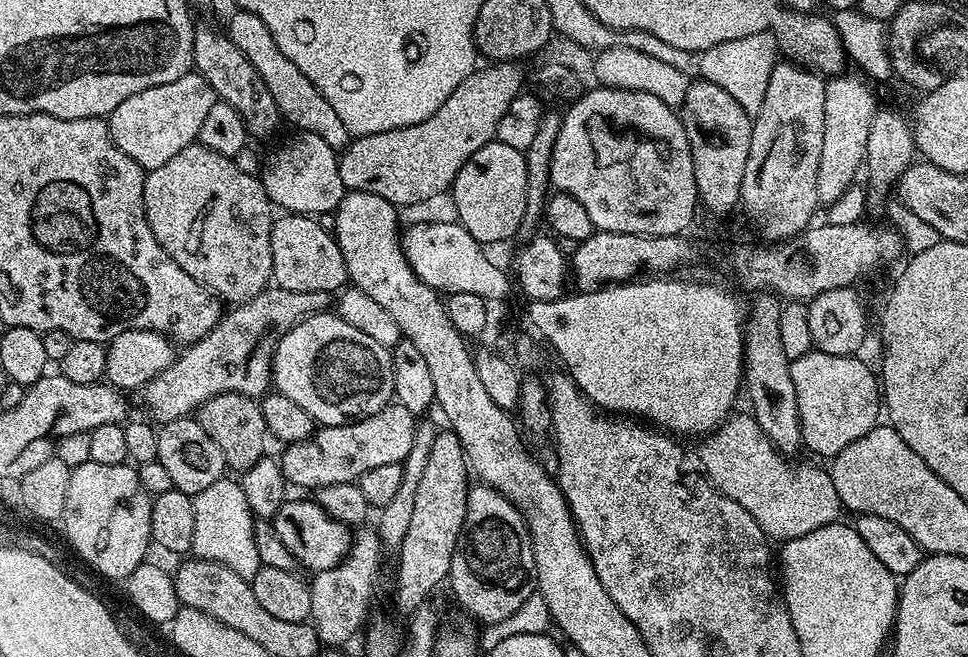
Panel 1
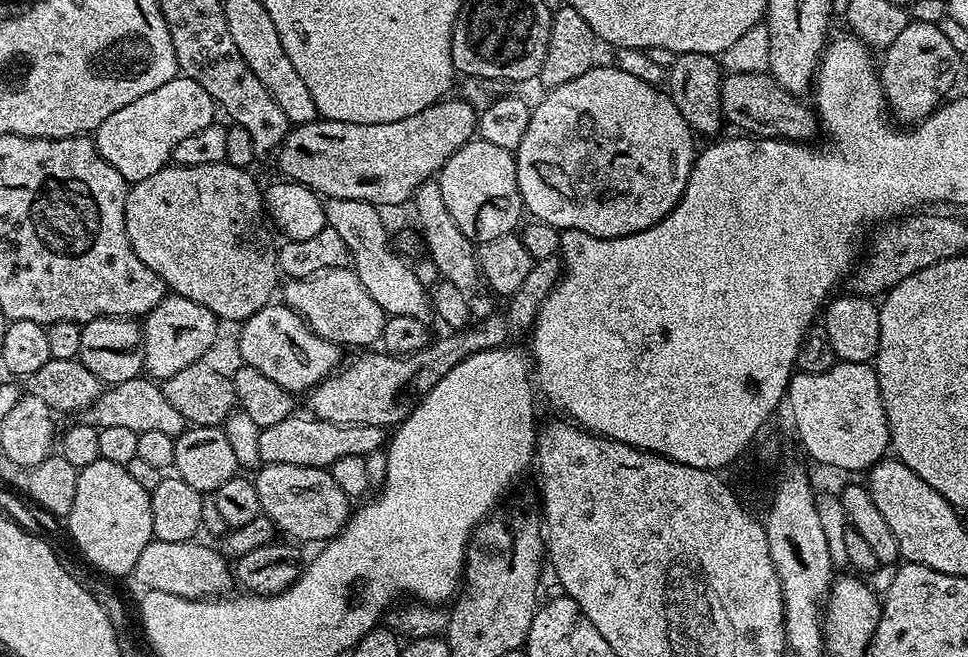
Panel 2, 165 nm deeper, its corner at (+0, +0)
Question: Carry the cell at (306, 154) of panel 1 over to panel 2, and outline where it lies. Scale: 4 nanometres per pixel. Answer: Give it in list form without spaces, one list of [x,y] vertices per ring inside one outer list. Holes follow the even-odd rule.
[[[327,199],[324,211],[327,227],[338,230],[351,252],[351,263],[356,277],[366,287],[366,292],[374,302],[383,308],[385,315],[429,321],[432,307],[428,288],[418,282],[413,267],[390,250],[388,230],[380,214],[381,209],[361,200]]]

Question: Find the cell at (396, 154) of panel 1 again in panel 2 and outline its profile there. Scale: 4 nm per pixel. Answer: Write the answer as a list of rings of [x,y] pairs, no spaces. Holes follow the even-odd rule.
[[[445,98],[398,122],[355,124],[317,118],[309,124],[295,125],[280,145],[278,157],[280,156],[280,168],[285,172],[283,175],[289,181],[305,184],[313,192],[329,200],[354,199],[377,206],[404,204],[415,197],[420,185],[440,173],[452,155],[473,139],[477,132],[478,112],[465,100]]]

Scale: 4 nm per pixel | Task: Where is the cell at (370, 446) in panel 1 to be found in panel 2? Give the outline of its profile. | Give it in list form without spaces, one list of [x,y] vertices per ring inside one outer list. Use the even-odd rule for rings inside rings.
[[[311,414],[287,416],[275,426],[261,428],[258,434],[258,454],[264,464],[289,464],[331,469],[338,458],[368,456],[372,451],[383,449],[386,444],[385,429],[378,426],[354,426],[318,420]]]

